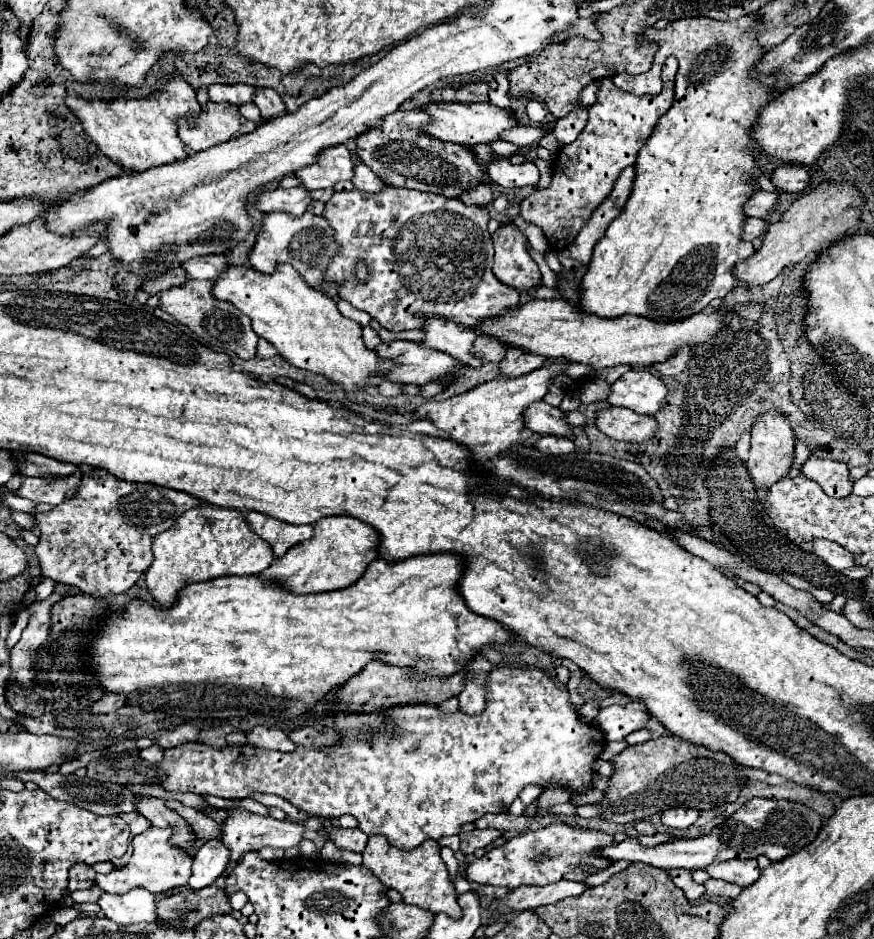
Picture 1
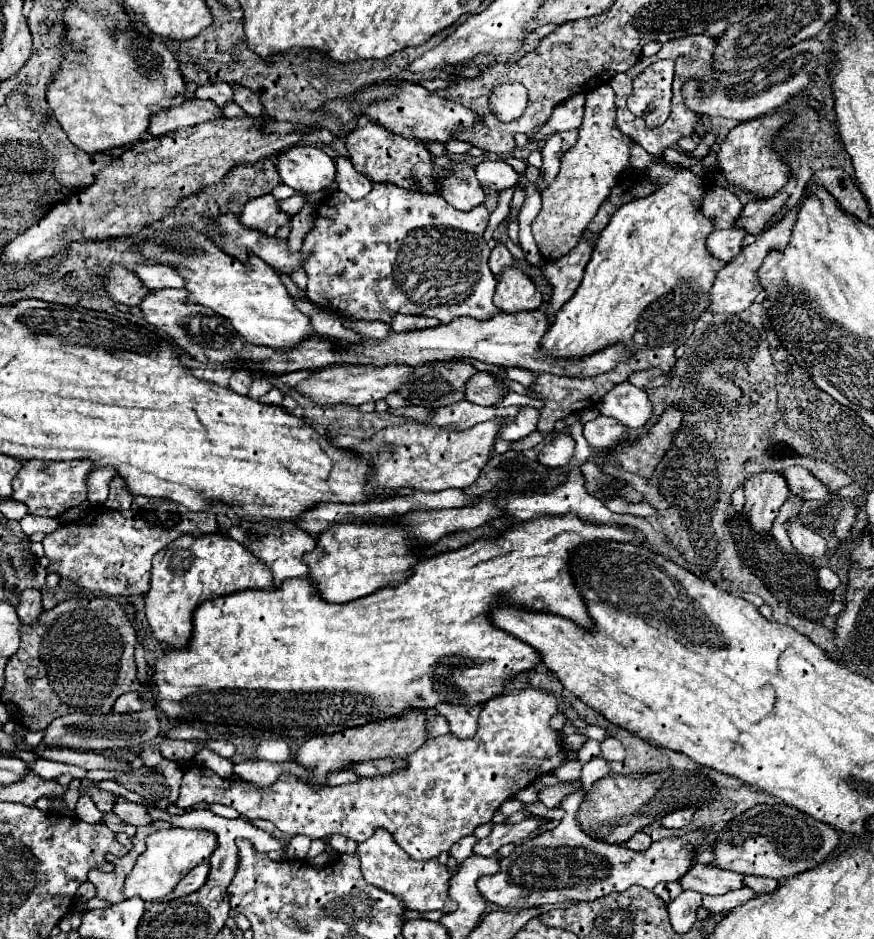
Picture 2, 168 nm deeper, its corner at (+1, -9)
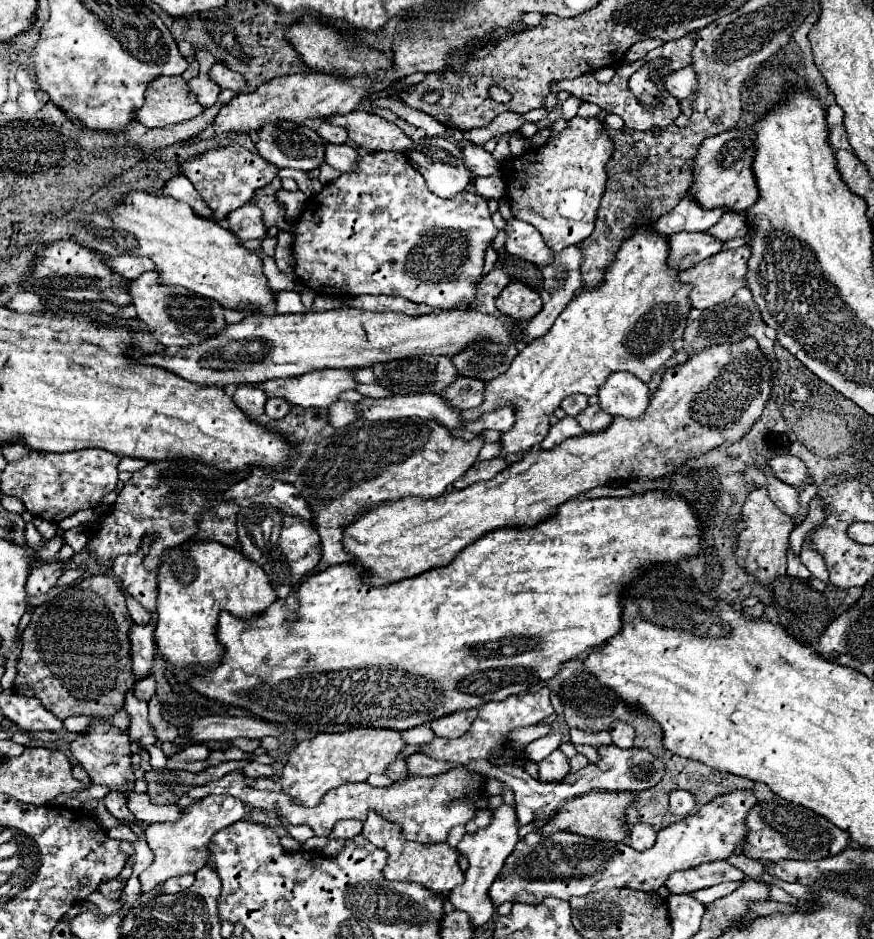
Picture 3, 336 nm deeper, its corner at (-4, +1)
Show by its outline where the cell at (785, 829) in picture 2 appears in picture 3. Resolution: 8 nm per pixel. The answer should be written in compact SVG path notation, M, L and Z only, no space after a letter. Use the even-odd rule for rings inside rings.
M771 797L751 807L745 825L749 831L741 843L741 851L749 859L759 859L763 863L779 863L787 859L825 859L841 853L849 845L849 835L843 829L835 827L815 811L789 803L781 797Z

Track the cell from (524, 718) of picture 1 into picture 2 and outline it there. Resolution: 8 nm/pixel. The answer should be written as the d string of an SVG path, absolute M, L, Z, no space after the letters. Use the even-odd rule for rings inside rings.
M522 689L490 699L482 705L478 719L478 731L470 739L458 739L452 733L428 739L418 751L414 751L406 761L408 769L392 773L388 777L360 779L354 785L342 787L322 787L312 789L306 781L282 773L278 783L270 787L256 787L252 783L236 783L232 779L222 779L214 775L208 767L192 765L184 771L178 807L188 809L196 803L220 803L238 809L246 819L266 819L272 821L286 835L306 835L310 839L324 839L332 833L346 835L352 841L366 841L376 827L384 827L394 841L412 857L412 859L434 859L466 835L472 835L474 829L482 823L488 823L498 807L514 797L520 789L528 787L536 777L554 771L566 761L564 747L558 739L558 733L550 729L552 715L558 713L556 699L550 693L540 689Z

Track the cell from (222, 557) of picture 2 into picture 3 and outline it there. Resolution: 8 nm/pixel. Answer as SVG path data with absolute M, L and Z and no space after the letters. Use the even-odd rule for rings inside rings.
M193 539L169 549L159 567L157 583L155 643L161 655L175 667L215 667L223 653L215 637L219 613L229 611L235 617L253 617L277 599L277 593L261 565L253 565L243 551L219 541Z

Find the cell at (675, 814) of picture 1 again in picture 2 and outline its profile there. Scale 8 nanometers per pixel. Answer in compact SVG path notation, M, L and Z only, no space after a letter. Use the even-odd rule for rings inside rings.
M688 807L686 809L678 809L678 811L672 811L672 813L664 815L660 819L660 823L666 829L682 829L682 827L686 827L690 823L692 813L694 813L694 809L688 809Z

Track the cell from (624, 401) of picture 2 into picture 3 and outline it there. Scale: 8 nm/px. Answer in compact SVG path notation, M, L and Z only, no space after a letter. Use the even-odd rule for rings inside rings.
M629 371L611 373L605 385L601 385L599 407L613 417L635 419L641 417L649 405L649 387Z

